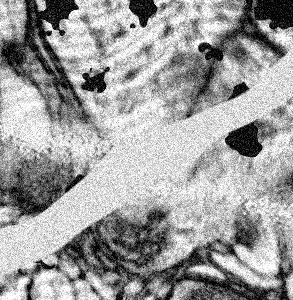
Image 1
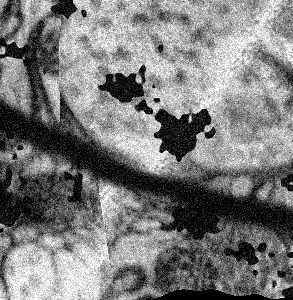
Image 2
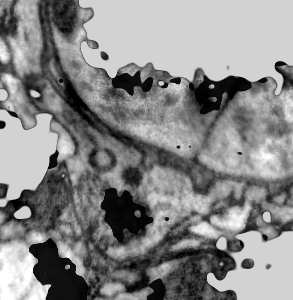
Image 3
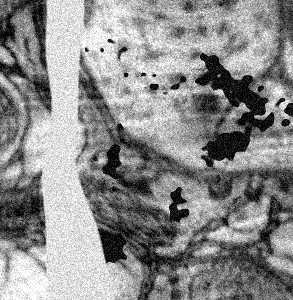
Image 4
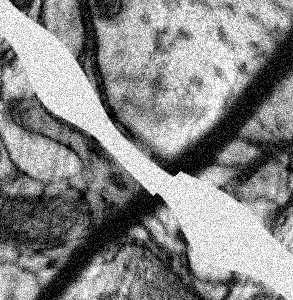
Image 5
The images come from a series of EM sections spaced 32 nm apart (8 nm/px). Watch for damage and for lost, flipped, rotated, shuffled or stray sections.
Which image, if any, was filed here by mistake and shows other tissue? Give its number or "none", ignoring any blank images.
none

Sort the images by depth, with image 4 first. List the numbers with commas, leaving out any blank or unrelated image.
4, 3, 2, 1, 5

